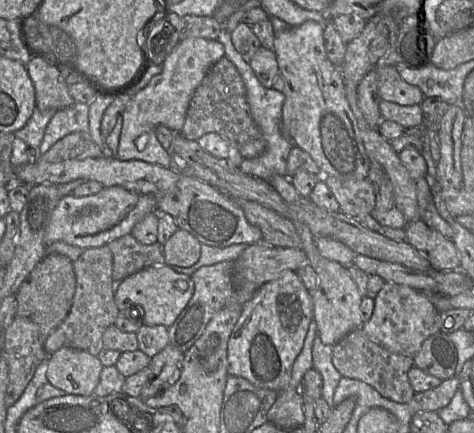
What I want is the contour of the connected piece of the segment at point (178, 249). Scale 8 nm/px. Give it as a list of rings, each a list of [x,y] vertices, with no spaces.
[[[179,228],[164,244],[165,264],[190,267],[201,256],[201,242],[186,230]]]

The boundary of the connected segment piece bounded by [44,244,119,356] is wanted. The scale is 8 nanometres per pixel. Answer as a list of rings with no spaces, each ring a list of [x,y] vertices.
[[[107,244],[84,249],[80,256],[75,261],[72,261],[72,266],[76,278],[76,287],[70,311],[67,317],[46,338],[44,349],[47,356],[63,347],[83,350],[94,356],[98,356],[104,349],[102,335],[108,326],[115,324],[119,313],[119,309],[114,301],[112,285],[113,255]]]

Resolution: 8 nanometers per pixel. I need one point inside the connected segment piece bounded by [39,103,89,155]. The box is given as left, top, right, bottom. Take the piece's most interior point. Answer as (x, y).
(75, 118)

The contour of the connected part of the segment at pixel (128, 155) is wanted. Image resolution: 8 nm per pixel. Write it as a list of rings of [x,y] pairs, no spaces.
[[[190,37],[179,42],[177,47],[162,64],[161,73],[153,76],[149,83],[134,93],[122,113],[122,130],[116,158],[121,161],[140,160],[162,167],[170,166],[170,155],[165,150],[155,134],[158,125],[164,125],[174,132],[180,132],[183,128],[190,100],[210,67],[225,56],[224,46],[219,40],[209,40],[200,37]]]

